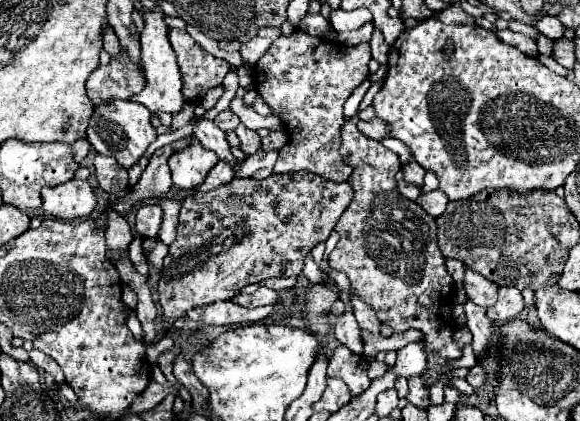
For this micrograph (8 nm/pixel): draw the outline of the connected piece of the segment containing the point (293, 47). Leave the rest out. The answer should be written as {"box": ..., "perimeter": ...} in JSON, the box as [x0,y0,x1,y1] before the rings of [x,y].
{"box":[254,29,372,181],"perimeter":[[[296,29],[292,35],[280,35],[272,47],[266,51],[266,55],[256,63],[254,67],[254,85],[256,85],[256,91],[258,95],[270,105],[272,114],[284,119],[282,123],[282,129],[284,133],[288,135],[288,145],[284,147],[284,151],[278,153],[278,161],[274,165],[274,173],[294,173],[294,171],[310,171],[310,173],[318,173],[318,175],[326,175],[326,179],[334,179],[334,181],[342,181],[342,179],[348,179],[350,173],[352,173],[352,167],[342,159],[340,155],[340,139],[338,139],[338,131],[342,127],[342,111],[344,111],[344,101],[350,97],[350,91],[354,91],[366,77],[368,77],[368,61],[372,59],[370,55],[370,43],[360,43],[360,45],[354,45],[354,47],[346,47],[346,45],[340,45],[340,43],[334,43],[334,41],[326,41],[322,37],[312,37],[308,35],[306,31],[302,29]]]}

